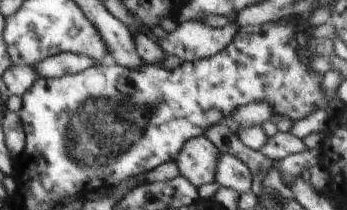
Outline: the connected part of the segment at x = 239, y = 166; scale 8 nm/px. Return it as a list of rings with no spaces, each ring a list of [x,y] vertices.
[[[220,153],[216,170],[215,181],[220,187],[235,190],[237,193],[252,192],[251,170],[233,154]]]

